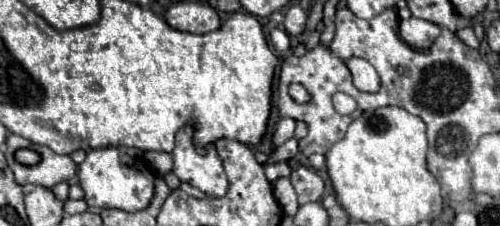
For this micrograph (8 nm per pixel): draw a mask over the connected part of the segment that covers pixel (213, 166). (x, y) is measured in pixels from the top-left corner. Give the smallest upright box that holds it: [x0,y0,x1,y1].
[172,124,226,198]

